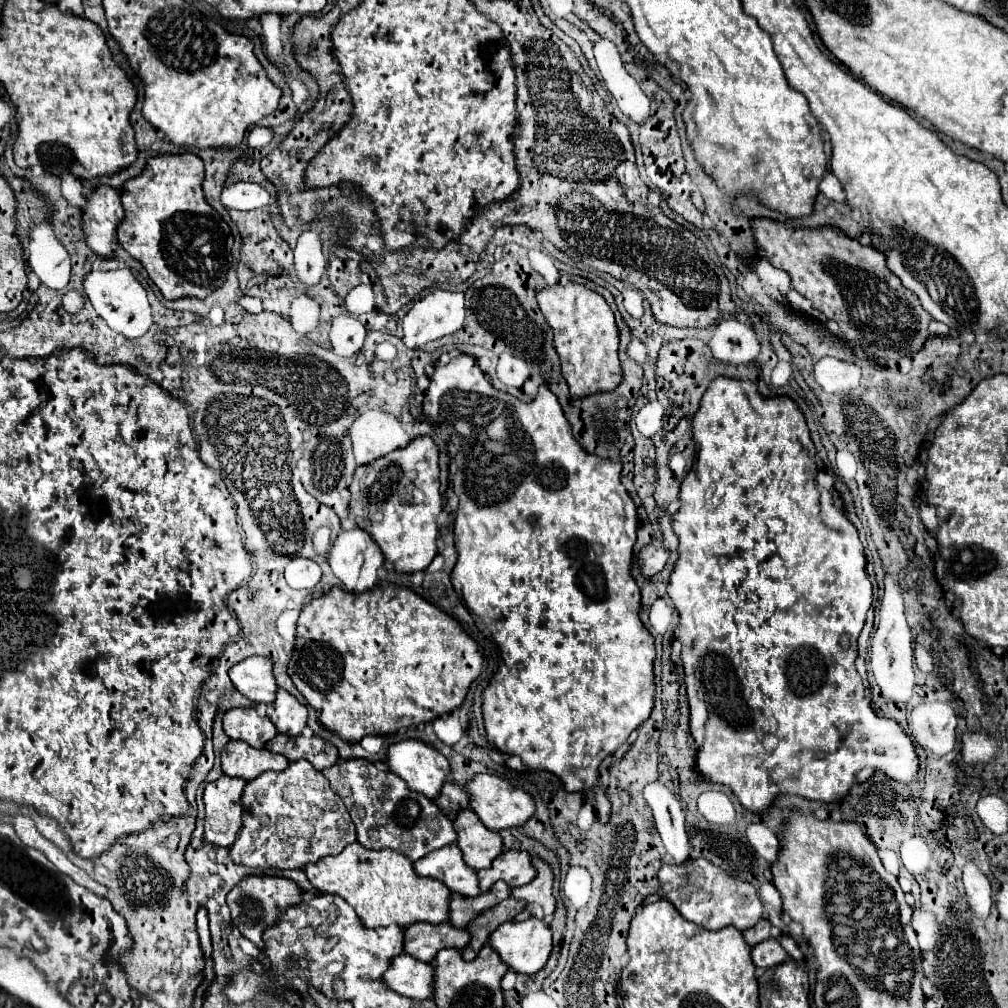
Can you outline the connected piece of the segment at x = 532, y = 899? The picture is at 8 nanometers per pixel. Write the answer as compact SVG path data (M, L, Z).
M533 858L533 868L537 870L537 876L525 884L511 890L511 896L515 900L523 900L525 908L515 916L515 920L527 920L527 918L539 918L547 924L553 918L555 910L555 898L553 898L553 874L551 868L541 860Z

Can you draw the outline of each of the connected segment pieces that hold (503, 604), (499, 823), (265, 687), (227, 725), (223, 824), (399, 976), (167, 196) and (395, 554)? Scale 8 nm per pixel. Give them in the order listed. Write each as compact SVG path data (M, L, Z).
M467 354L455 356L445 366L435 366L431 386L425 392L423 412L431 422L447 422L453 428L451 458L455 458L457 462L453 490L459 496L459 508L455 514L455 546L459 558L451 572L451 582L455 588L459 588L477 628L497 642L507 666L505 674L497 674L495 678L491 678L489 686L483 690L483 720L487 738L497 746L499 752L519 756L527 768L549 770L559 776L567 792L591 790L597 784L599 764L603 762L603 758L611 756L629 738L629 734L649 718L655 696L655 640L639 620L641 590L631 576L633 546L637 540L639 520L637 508L629 498L625 486L621 484L621 464L597 458L581 448L581 444L573 438L571 424L567 422L557 396L549 390L547 384L541 384L537 396L525 404L511 394L495 390L485 374L479 370L475 358Z
M475 774L469 778L467 784L463 784L463 790L469 794L469 808L479 816L479 820L489 828L489 830L503 830L511 826L521 826L525 824L533 812L535 804L533 798L523 792L521 788L513 788L507 780L501 780L491 774Z
M251 656L229 670L233 686L253 704L269 704L275 700L277 684L271 672L271 662L261 656Z
M231 708L223 716L223 728L231 740L245 740L253 748L265 748L265 744L277 736L277 728L267 716L259 716L255 708Z
M221 776L215 782L207 782L203 790L203 802L205 802L205 842L211 842L215 846L231 846L233 838L241 826L241 790L245 786L245 780L241 778L229 778Z
M401 954L391 960L391 966L383 974L383 982L393 992L405 998L429 998L433 988L433 968L431 964L417 962L407 954Z
M191 152L163 154L151 158L145 170L125 182L121 190L125 218L117 240L143 264L165 300L205 300L225 282L233 266L231 248L235 238L219 212L205 200L203 180L205 166L199 156Z
M419 436L411 440L409 446L371 462L369 466L359 466L353 474L351 490L351 512L357 516L357 526L373 536L373 540L383 550L385 558L395 564L397 572L417 572L427 570L431 560L437 556L437 516L443 510L439 482L439 448L431 436Z

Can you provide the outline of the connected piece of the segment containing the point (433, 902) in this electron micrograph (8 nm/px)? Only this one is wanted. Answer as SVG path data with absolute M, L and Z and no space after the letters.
M353 842L337 856L325 856L315 864L305 866L309 882L321 894L341 896L359 916L365 928L379 926L409 926L415 922L441 924L447 920L449 890L433 878L417 878L413 874L413 862L393 850L367 850L359 842Z

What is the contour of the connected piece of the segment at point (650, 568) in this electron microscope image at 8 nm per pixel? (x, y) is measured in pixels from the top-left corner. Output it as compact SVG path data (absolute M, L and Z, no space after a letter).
M647 544L637 556L639 568L641 568L643 576L647 576L647 578L657 576L665 568L667 560L669 560L669 550L663 546L657 546L657 544Z

